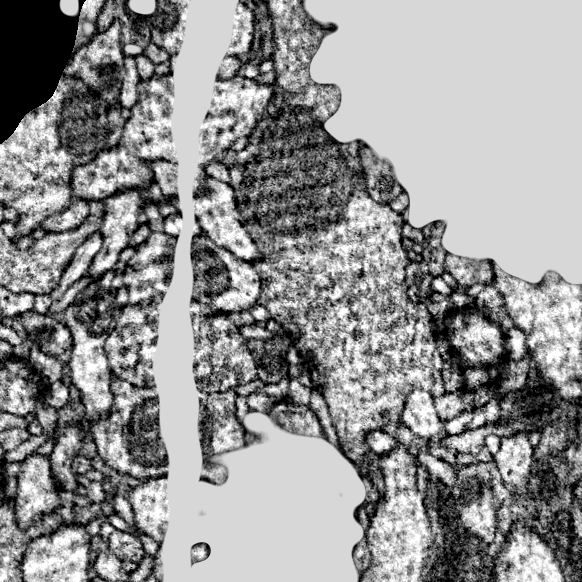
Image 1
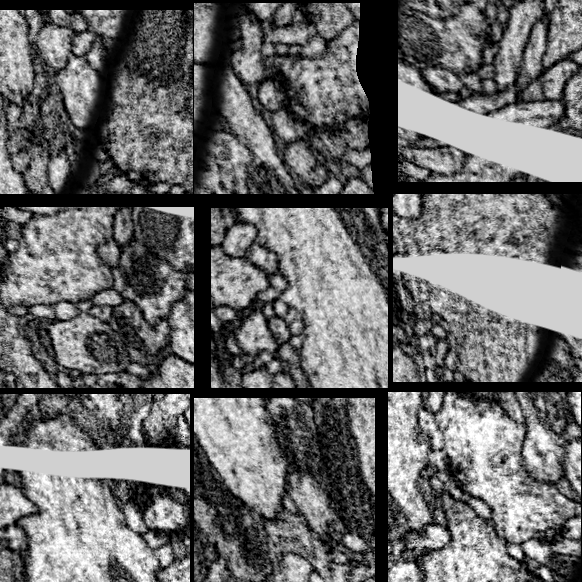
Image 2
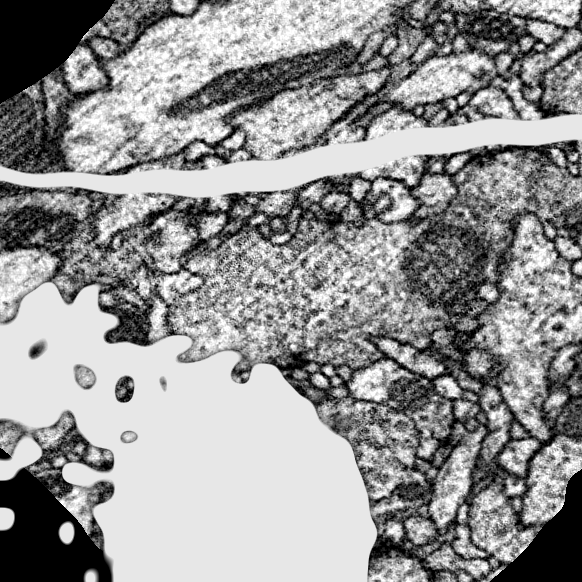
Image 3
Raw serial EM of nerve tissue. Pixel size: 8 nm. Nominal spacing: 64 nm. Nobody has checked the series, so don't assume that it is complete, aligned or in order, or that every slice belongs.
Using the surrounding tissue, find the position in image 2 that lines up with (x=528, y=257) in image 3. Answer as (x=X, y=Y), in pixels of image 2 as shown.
(x=12, y=285)

